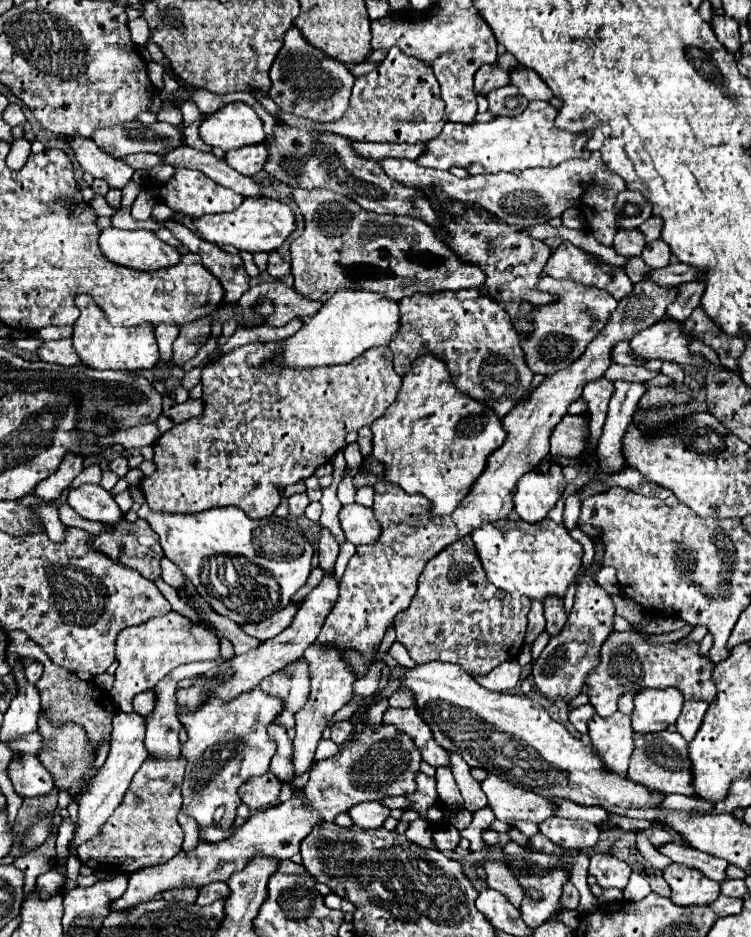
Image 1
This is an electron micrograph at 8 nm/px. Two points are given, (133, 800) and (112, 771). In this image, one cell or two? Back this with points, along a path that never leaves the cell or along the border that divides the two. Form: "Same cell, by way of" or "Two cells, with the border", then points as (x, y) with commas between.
Two cells, with the border (94, 838), (101, 833), (108, 817), (122, 803), (122, 799), (124, 799), (124, 795), (133, 781), (134, 775), (140, 770), (147, 756)

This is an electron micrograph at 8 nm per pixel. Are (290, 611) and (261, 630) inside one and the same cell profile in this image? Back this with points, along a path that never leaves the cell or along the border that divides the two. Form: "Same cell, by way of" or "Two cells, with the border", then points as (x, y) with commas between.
Same cell, by way of (273, 628)

